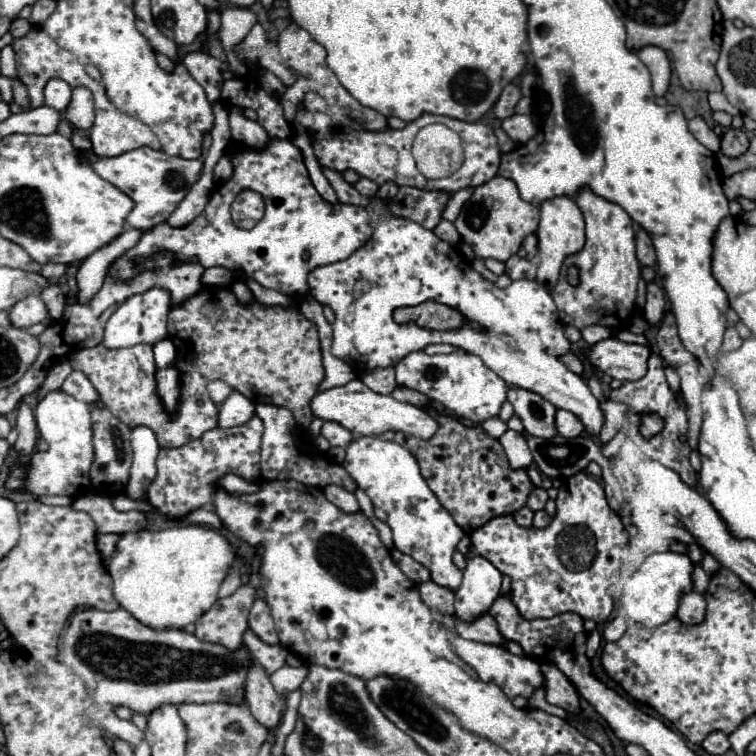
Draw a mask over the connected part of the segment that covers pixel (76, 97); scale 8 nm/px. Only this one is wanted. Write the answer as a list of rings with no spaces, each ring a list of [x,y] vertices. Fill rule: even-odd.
[[[74,88],[72,102],[66,108],[68,122],[78,130],[88,130],[94,122],[94,102],[92,92],[88,88]]]

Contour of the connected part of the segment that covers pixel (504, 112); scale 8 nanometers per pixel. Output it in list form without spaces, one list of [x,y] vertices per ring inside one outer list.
[[[508,84],[508,86],[502,90],[496,106],[492,108],[492,114],[494,114],[496,118],[500,118],[500,120],[512,116],[512,114],[514,114],[514,106],[516,106],[516,102],[520,100],[520,96],[522,96],[522,94],[520,94],[520,86],[518,86],[518,84]]]

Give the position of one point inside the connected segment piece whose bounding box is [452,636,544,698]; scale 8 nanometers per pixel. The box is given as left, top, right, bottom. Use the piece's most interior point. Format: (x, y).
(517, 675)

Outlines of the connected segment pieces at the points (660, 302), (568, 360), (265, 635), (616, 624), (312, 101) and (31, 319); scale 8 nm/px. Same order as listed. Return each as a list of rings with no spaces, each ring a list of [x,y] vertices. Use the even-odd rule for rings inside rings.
[[[648,282],[648,294],[646,294],[646,306],[644,306],[644,316],[650,324],[658,324],[664,316],[666,308],[666,298],[664,290],[656,282]]]
[[[568,352],[566,356],[562,356],[562,362],[564,362],[574,374],[582,376],[582,372],[584,372],[584,364],[582,364],[582,360],[580,360],[574,352]]]
[[[256,600],[250,608],[250,618],[248,618],[250,630],[266,644],[278,644],[278,634],[274,630],[274,620],[270,616],[270,608],[264,600]]]
[[[614,618],[614,620],[610,620],[606,626],[604,626],[604,640],[608,640],[608,642],[614,642],[614,640],[618,640],[624,632],[626,632],[626,628],[628,628],[628,622],[624,620],[624,618]]]
[[[308,92],[304,98],[304,108],[310,112],[326,112],[326,102],[314,92]]]
[[[28,296],[10,308],[10,320],[16,328],[28,328],[48,320],[48,308],[40,296]]]

